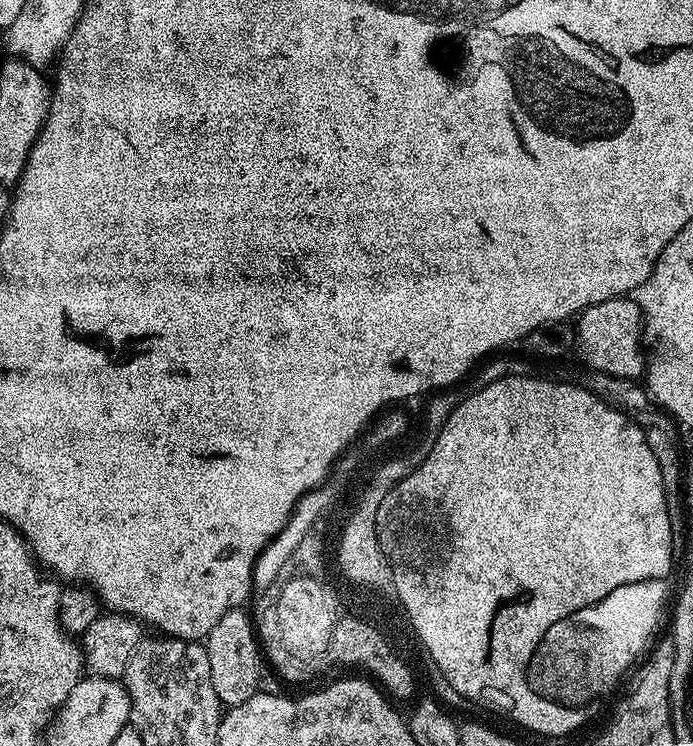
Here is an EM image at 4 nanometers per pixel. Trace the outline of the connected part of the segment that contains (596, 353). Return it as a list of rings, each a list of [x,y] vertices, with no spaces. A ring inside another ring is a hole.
[[[628,296],[610,298],[606,302],[598,302],[590,306],[585,312],[580,313],[574,324],[576,333],[575,351],[580,351],[580,356],[589,365],[593,372],[605,372],[611,376],[625,376],[627,380],[636,380],[643,377],[646,371],[645,353],[640,353],[640,340],[642,344],[642,333],[644,331],[644,318],[640,314],[640,308],[635,299]]]

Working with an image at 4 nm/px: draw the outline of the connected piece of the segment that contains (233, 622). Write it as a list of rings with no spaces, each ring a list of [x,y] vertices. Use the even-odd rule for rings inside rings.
[[[243,607],[231,608],[218,622],[206,638],[210,658],[210,682],[214,682],[214,694],[218,694],[221,705],[231,706],[246,702],[258,692],[257,671],[262,666],[261,643],[257,637],[254,620]]]

